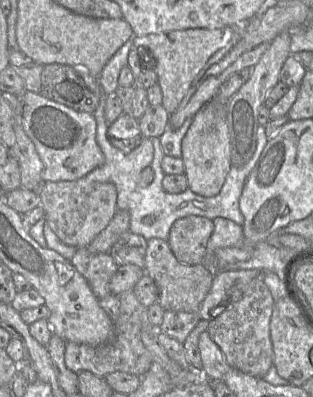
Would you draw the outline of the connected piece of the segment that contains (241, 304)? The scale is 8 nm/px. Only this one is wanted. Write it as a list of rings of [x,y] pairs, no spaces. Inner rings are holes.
[[[262,278],[254,279],[243,296],[210,320],[207,331],[219,346],[231,368],[248,375],[263,378],[273,364],[273,346],[270,338],[270,319],[275,300]]]

